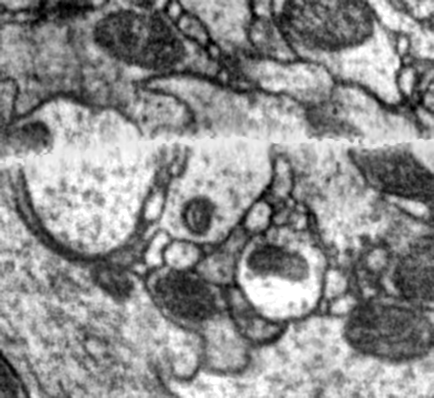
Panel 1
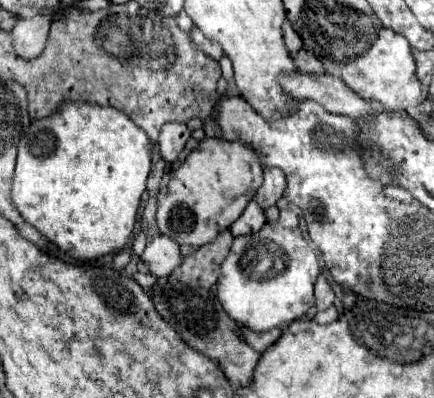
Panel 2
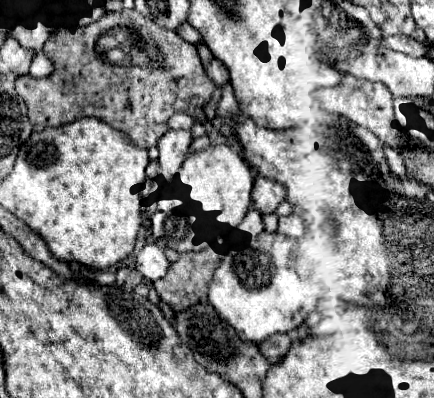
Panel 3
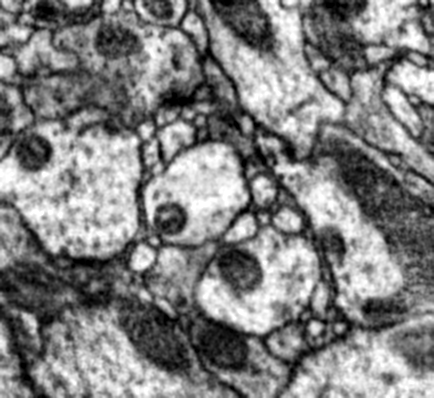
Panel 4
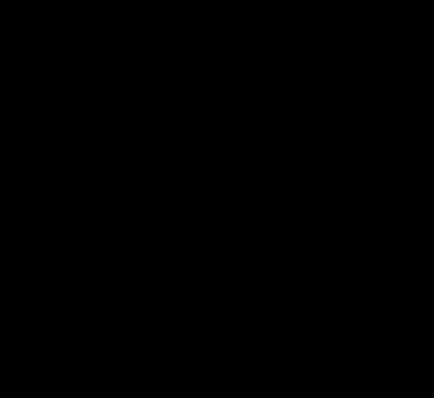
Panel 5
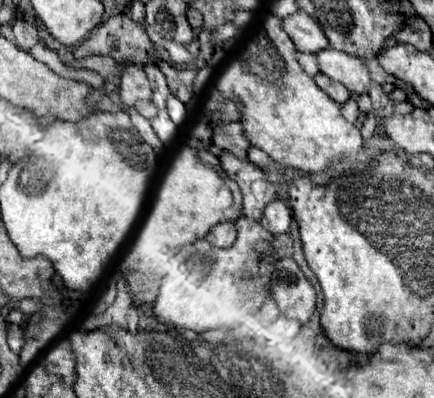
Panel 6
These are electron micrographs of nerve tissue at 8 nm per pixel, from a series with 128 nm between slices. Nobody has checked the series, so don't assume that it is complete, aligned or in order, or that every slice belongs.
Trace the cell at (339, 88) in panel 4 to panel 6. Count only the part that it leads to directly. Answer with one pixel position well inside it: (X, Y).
(335, 90)

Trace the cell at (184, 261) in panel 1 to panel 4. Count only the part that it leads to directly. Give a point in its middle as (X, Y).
(142, 257)

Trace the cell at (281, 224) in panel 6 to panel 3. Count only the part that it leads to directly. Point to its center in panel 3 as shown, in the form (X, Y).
(291, 226)

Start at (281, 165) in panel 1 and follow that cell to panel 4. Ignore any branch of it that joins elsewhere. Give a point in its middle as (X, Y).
(265, 190)

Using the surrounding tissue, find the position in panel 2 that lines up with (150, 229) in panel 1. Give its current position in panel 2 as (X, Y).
(142, 229)

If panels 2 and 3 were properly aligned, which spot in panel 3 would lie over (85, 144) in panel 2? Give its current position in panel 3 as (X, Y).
(86, 150)

